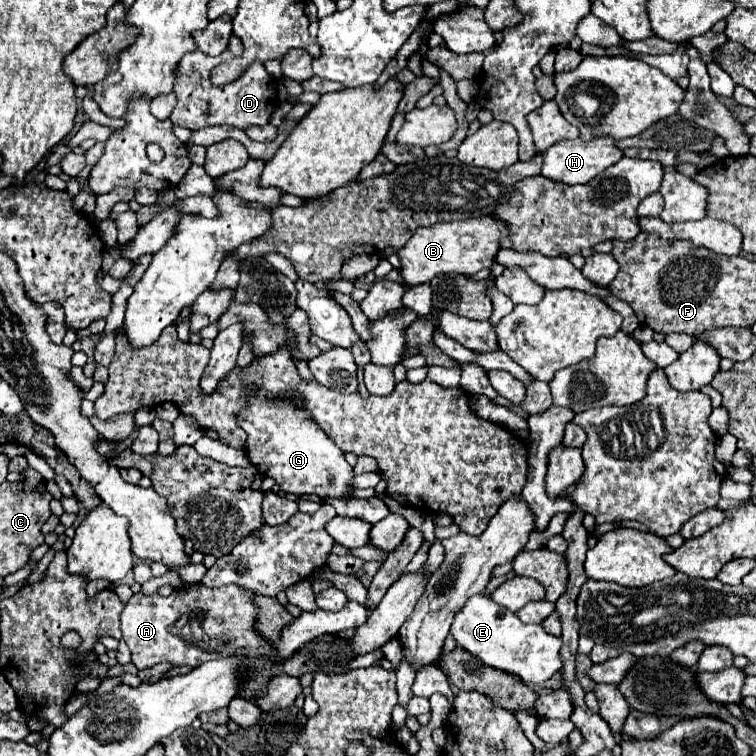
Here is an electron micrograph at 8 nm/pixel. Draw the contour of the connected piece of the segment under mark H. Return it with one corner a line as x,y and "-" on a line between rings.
597,137
587,143
581,139
565,139
565,141
557,141
553,147
549,147
543,153
543,157
545,157
545,161
541,167
541,175
575,185
575,183
587,183
593,177
597,177
599,173
603,173
607,167
611,167
613,163
617,163
623,157
623,151
619,151
615,141
609,137

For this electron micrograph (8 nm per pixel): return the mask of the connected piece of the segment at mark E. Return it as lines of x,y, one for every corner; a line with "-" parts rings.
487,595
469,597
467,603
455,613
449,633
453,635
459,647
465,647
485,665
515,673
525,683
543,683
561,669
561,639
545,633
541,625
521,623
521,619
513,611
501,607

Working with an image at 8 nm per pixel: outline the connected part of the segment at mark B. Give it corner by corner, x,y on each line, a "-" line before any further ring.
497,215
435,223
431,227
417,229
409,239
409,243
399,251
401,275
405,279
405,287
429,283
437,273
473,275
481,269
489,269
495,263
503,237
509,237
509,225
501,223

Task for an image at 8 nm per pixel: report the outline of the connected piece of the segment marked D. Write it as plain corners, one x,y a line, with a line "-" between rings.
195,49
179,61
177,73
175,73
175,85
173,85
173,91
177,95
177,105
171,113
171,119
175,125
187,127
191,131
199,131
203,127
213,127
223,123
239,129
269,123
269,117
277,107
277,85
275,85
275,79
265,71
261,63
249,65
243,71
243,75
237,77
233,83
225,83
217,87
211,83
209,75
213,67
229,61
229,55
231,55
229,49
219,57
209,57
203,51

